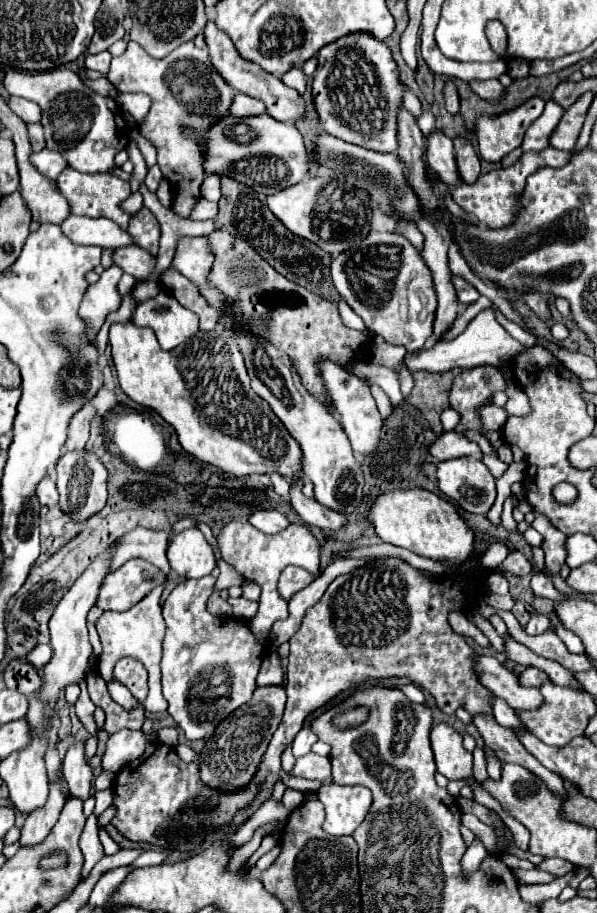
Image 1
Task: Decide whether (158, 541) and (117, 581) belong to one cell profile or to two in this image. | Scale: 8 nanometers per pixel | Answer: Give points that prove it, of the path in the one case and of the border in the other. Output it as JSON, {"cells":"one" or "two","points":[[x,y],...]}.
{"cells":"two","points":[[108,573],[116,571],[121,565],[127,563],[129,559],[146,559],[149,563],[156,565],[159,569],[162,569],[162,572],[169,575]]}

